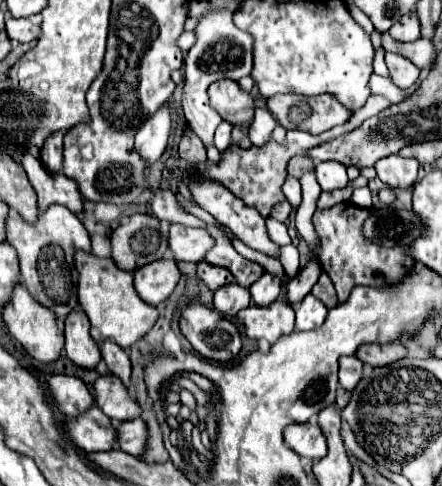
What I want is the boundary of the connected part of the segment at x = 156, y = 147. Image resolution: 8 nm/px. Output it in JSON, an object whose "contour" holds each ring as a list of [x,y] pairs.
{"contour":[[[163,104],[137,132],[135,150],[153,164],[167,148],[167,140],[171,134],[171,108]]]}

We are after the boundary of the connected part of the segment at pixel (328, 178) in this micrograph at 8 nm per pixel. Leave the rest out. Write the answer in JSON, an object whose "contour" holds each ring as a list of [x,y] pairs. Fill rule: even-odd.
{"contour":[[[321,162],[317,168],[317,182],[321,184],[323,190],[337,190],[337,188],[347,188],[349,186],[349,176],[347,168],[339,162]]]}

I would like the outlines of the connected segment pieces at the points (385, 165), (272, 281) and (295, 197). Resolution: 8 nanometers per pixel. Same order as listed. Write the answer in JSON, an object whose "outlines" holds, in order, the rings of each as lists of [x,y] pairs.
{"outlines":[[[[387,156],[375,164],[375,170],[379,174],[379,180],[391,188],[407,190],[417,182],[419,162],[413,158],[401,158],[401,156]]],[[[265,272],[255,284],[251,284],[249,292],[251,292],[253,304],[257,304],[257,306],[267,306],[267,304],[271,304],[271,302],[275,302],[275,300],[279,298],[281,282],[279,282],[277,276]]],[[[289,176],[283,184],[283,194],[287,196],[287,200],[293,204],[293,208],[297,208],[301,204],[301,184],[299,184],[299,178],[295,176]]]]}

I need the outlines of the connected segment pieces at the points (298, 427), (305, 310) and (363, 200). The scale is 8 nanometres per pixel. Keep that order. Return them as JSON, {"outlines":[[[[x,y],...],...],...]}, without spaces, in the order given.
{"outlines":[[[[315,422],[291,424],[283,432],[285,444],[305,458],[323,458],[327,454],[327,442],[321,428]]],[[[307,294],[295,308],[295,314],[297,314],[297,322],[295,322],[297,330],[313,330],[323,324],[327,316],[327,308],[319,298],[315,298],[313,294]]],[[[367,186],[365,188],[353,188],[351,202],[357,204],[359,208],[371,208],[371,190]]]]}

